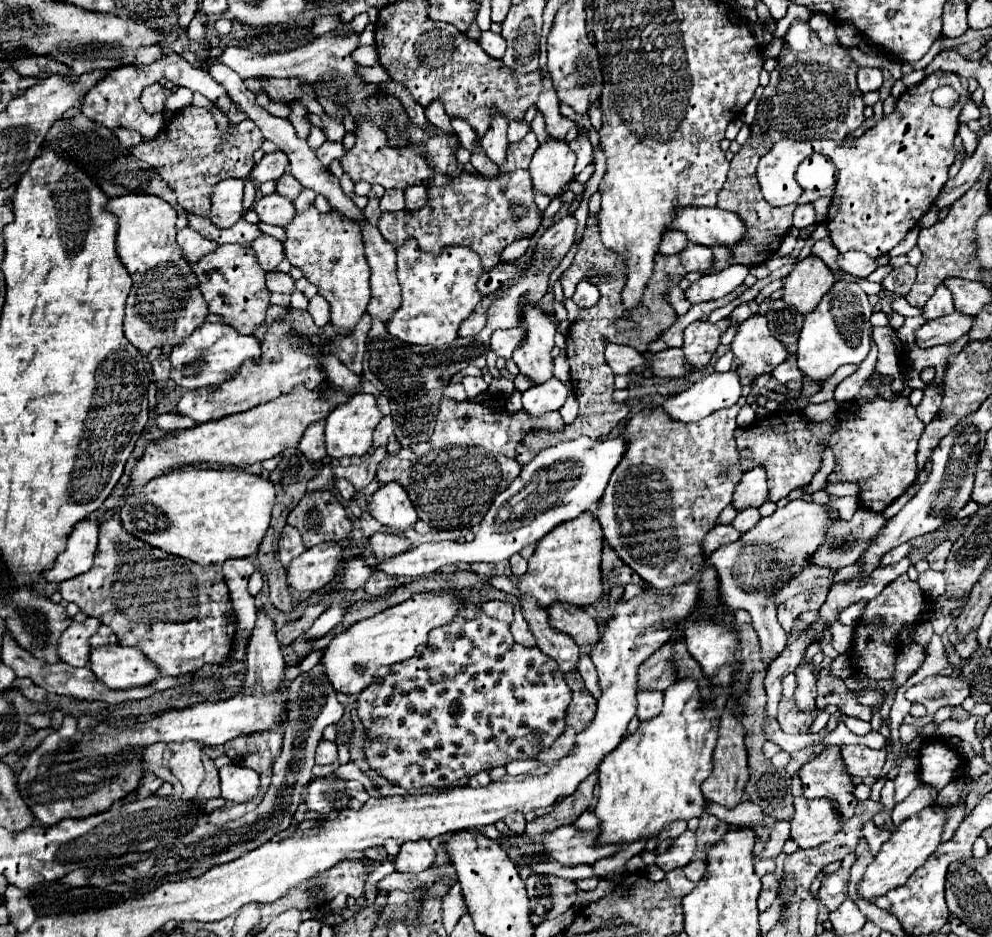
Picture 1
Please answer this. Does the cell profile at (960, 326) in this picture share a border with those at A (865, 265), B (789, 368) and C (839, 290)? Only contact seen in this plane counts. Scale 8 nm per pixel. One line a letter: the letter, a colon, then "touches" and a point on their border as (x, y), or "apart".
A: apart
B: apart
C: apart

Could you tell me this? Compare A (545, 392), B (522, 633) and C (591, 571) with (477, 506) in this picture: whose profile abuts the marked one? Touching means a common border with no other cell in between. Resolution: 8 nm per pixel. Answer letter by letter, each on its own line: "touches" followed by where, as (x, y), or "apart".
A: touches (534, 415)
B: apart
C: apart

